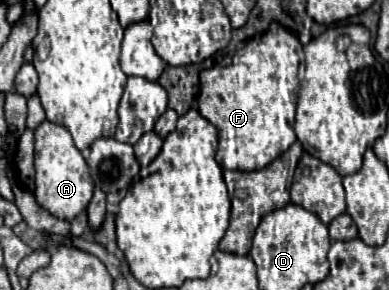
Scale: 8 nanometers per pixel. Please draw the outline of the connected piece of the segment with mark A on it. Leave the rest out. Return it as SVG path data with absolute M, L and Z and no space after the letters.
M43 121L35 131L35 201L49 211L53 217L63 221L73 221L83 213L93 195L93 181L89 177L89 167L73 145L71 133L51 121Z

